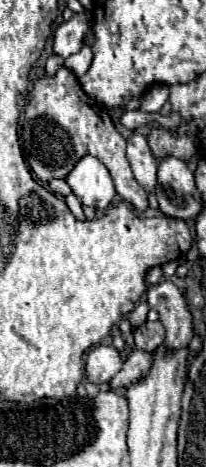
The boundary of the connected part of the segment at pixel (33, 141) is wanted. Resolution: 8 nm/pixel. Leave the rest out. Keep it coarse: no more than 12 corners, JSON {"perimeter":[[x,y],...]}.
{"perimeter":[[63,66],[35,82],[23,158],[39,180],[105,164],[137,210],[147,192],[107,108]]}

